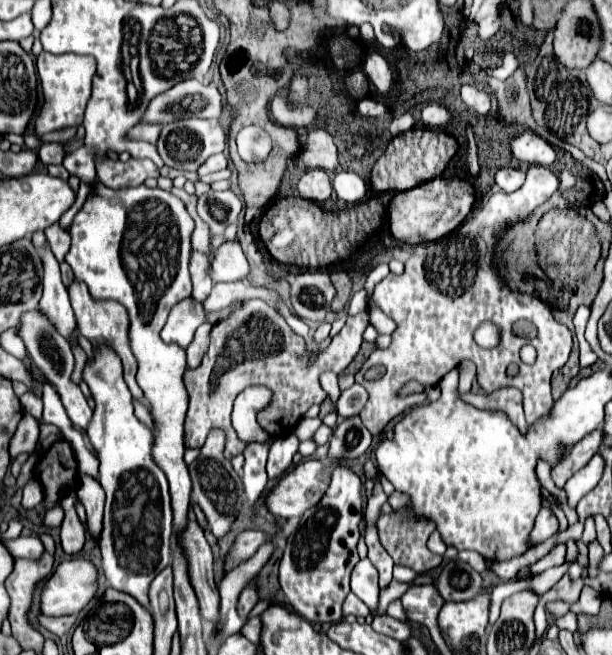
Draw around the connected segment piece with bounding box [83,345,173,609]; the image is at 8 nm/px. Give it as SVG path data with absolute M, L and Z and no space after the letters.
M105 345L93 347L93 359L87 361L83 369L83 381L91 389L91 397L95 401L93 419L87 425L87 435L91 441L91 447L99 453L99 483L107 495L105 499L105 519L103 519L103 531L99 539L99 549L103 557L103 573L109 583L109 587L117 591L125 591L133 595L143 607L149 609L149 585L171 561L171 533L173 533L173 515L171 515L171 497L169 497L169 485L163 469L155 465L151 457L151 445L153 445L153 433L147 425L143 425L135 413L133 413L133 397L129 387L123 381L123 367L119 363L119 357L111 347Z

